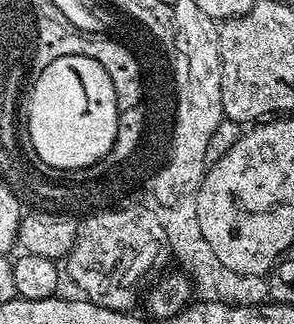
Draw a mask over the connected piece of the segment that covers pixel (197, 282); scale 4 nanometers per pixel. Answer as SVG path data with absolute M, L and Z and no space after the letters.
M195 195L183 196L178 202L168 206L162 214L161 222L163 223L165 232L167 232L170 254L174 257L175 261L179 261L180 265L178 266L190 279L190 282L185 284L179 293L180 300L186 303L190 302L192 300L191 294L194 293L196 300L222 302L225 305L232 306L253 306L266 304L268 302L270 298L269 282L265 277L239 275L238 272L231 271L229 267L224 266L223 263L220 263L219 259L216 259L214 251L208 246L207 239L203 236L203 231L200 230L198 203Z

